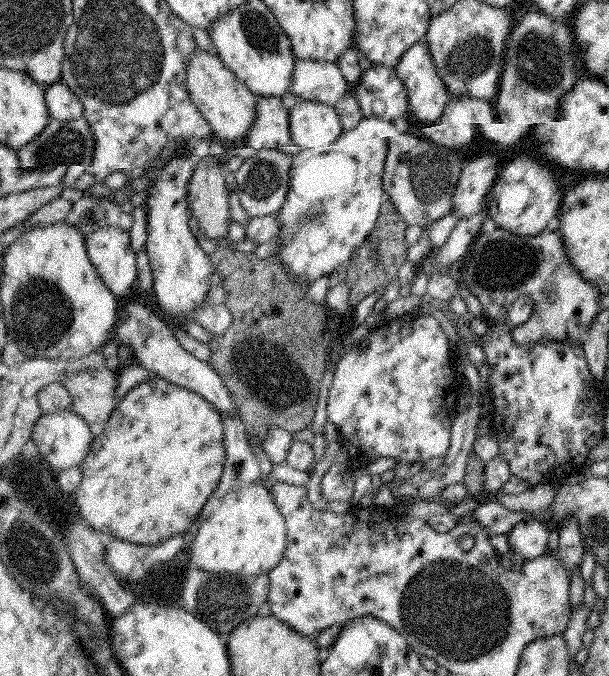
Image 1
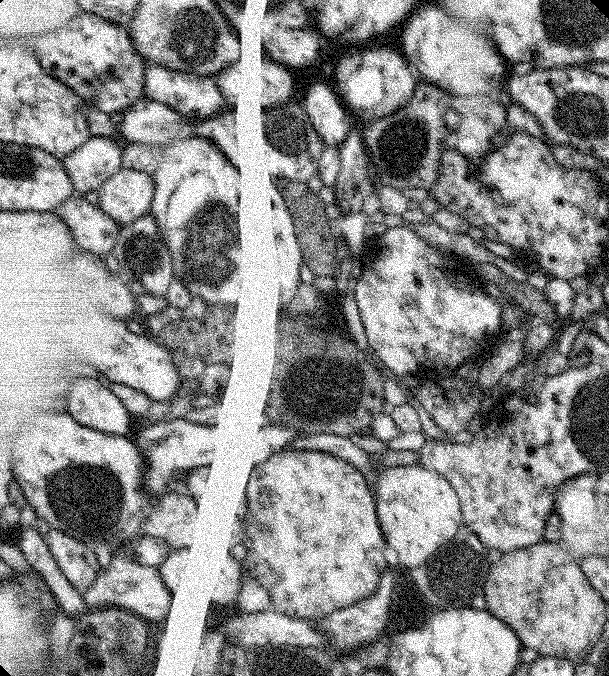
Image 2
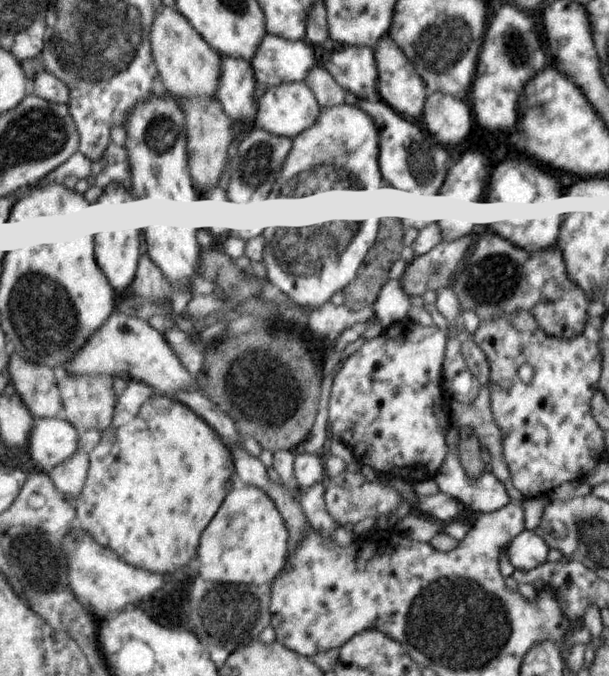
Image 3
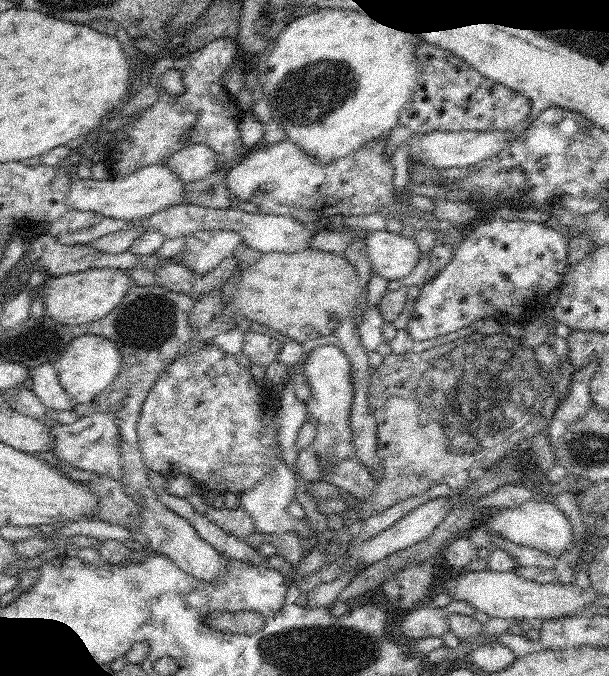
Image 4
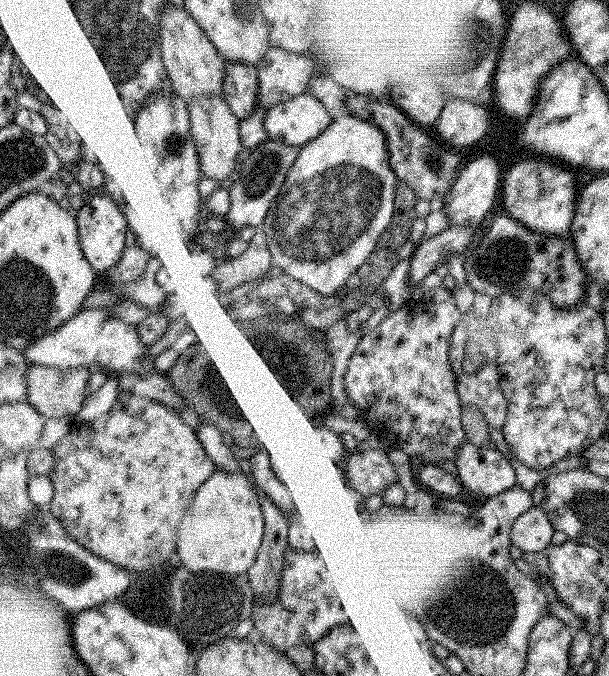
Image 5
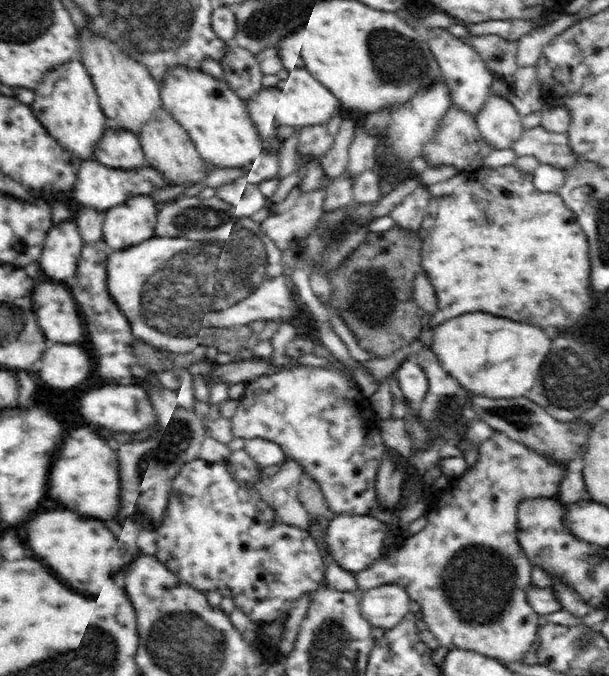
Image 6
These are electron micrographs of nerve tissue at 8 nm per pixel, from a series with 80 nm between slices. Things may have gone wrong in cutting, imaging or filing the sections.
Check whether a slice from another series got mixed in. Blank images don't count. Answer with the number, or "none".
4

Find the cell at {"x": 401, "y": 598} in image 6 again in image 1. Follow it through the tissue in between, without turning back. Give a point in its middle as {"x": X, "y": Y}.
{"x": 528, "y": 537}

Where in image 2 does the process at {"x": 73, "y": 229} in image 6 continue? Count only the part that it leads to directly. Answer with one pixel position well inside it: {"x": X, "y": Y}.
{"x": 147, "y": 122}

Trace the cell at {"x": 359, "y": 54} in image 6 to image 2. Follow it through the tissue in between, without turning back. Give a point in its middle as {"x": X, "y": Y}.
{"x": 86, "y": 484}

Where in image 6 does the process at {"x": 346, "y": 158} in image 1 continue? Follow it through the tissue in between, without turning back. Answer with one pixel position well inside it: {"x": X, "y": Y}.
{"x": 182, "y": 294}

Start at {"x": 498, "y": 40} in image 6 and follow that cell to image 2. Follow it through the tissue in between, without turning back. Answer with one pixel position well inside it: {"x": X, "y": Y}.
{"x": 76, "y": 562}

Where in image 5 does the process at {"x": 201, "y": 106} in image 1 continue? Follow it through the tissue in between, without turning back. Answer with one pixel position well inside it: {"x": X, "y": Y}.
{"x": 193, "y": 66}

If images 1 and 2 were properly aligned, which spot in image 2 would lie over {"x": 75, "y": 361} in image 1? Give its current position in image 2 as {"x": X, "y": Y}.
{"x": 152, "y": 508}

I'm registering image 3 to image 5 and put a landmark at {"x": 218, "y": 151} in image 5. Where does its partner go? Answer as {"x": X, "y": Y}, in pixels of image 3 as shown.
{"x": 204, "y": 141}

